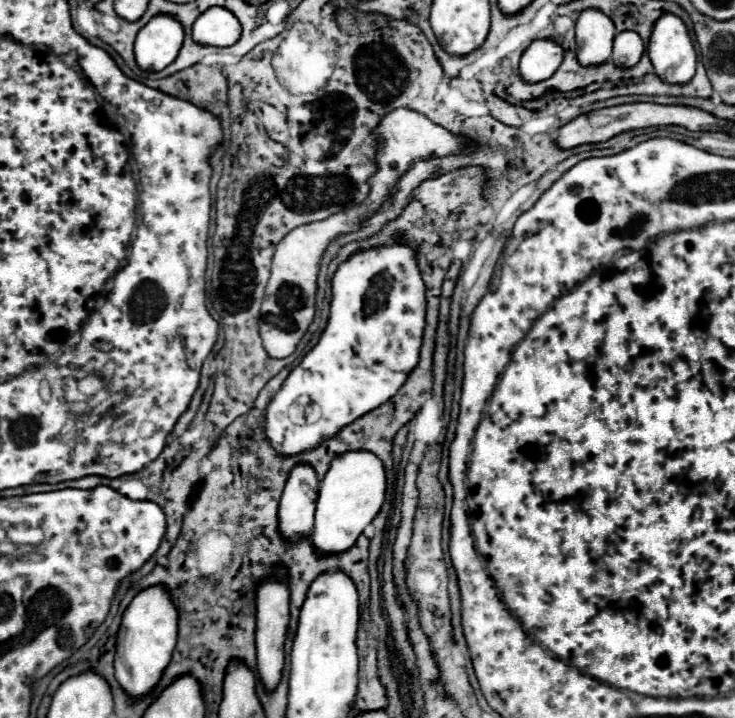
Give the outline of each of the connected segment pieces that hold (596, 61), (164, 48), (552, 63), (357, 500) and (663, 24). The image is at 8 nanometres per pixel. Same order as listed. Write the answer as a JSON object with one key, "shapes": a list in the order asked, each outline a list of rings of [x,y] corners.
{"shapes":[[[[585,10],[577,18],[577,60],[581,66],[599,66],[611,58],[615,26],[599,10]]],[[[171,16],[151,18],[137,34],[135,62],[141,70],[159,72],[169,66],[183,44],[183,28]]],[[[535,40],[521,56],[519,74],[523,82],[543,82],[555,74],[563,62],[563,48],[553,40]]],[[[347,452],[333,460],[329,472],[321,480],[315,528],[311,534],[311,544],[315,554],[329,556],[341,554],[357,542],[363,528],[377,516],[385,500],[385,470],[381,460],[371,452]]],[[[663,14],[655,22],[647,52],[653,62],[655,74],[663,82],[685,84],[695,76],[697,54],[679,16]]]]}

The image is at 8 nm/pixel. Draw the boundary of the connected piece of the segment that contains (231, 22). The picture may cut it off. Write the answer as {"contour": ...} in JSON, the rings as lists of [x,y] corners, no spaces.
{"contour":[[[213,6],[193,24],[193,40],[201,46],[233,46],[241,38],[239,20],[225,8]]]}

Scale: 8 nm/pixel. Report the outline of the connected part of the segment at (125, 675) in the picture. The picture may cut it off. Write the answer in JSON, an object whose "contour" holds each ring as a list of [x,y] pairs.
{"contour":[[[151,586],[139,592],[123,614],[123,622],[117,634],[115,652],[115,678],[131,698],[147,696],[161,680],[165,666],[171,660],[177,642],[177,610],[163,586]]]}

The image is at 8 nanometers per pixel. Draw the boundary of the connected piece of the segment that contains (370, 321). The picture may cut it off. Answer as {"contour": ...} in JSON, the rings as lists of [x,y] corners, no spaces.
{"contour":[[[401,242],[353,254],[333,276],[333,300],[327,328],[319,344],[285,378],[265,408],[265,436],[281,456],[295,456],[315,450],[321,442],[387,402],[403,386],[419,360],[425,328],[425,284],[415,262],[415,250]]]}

